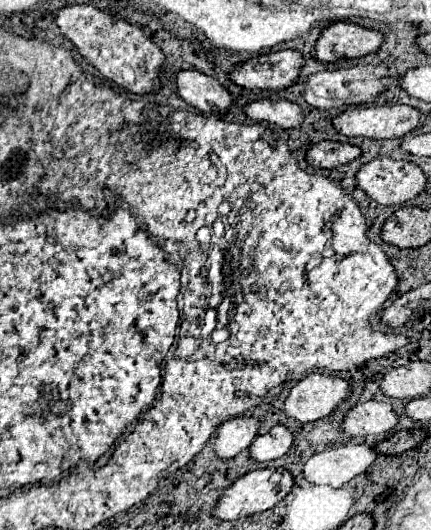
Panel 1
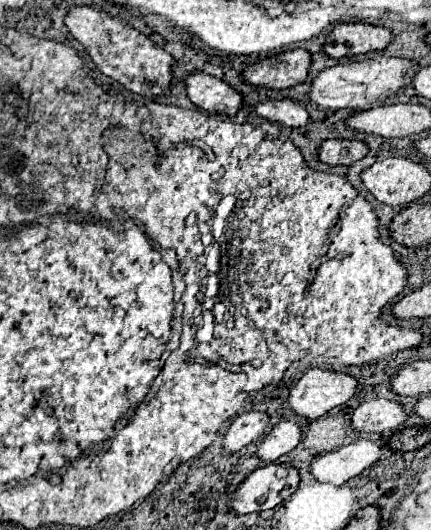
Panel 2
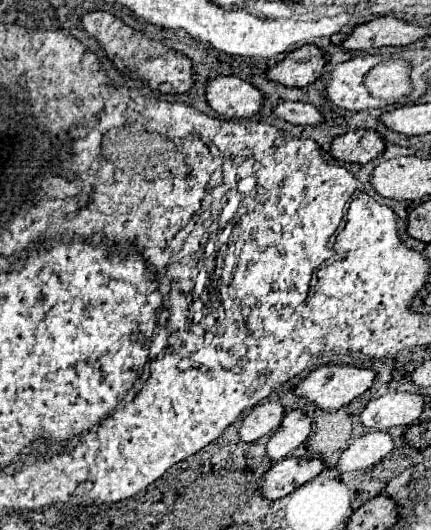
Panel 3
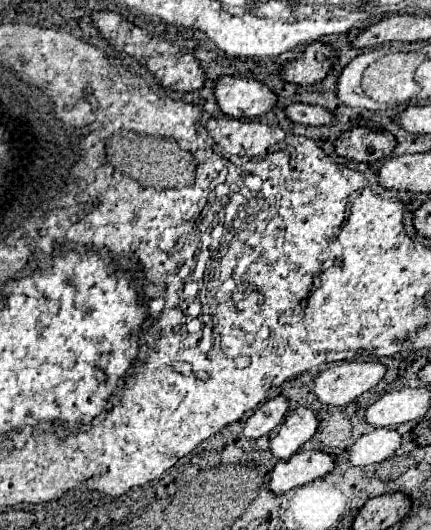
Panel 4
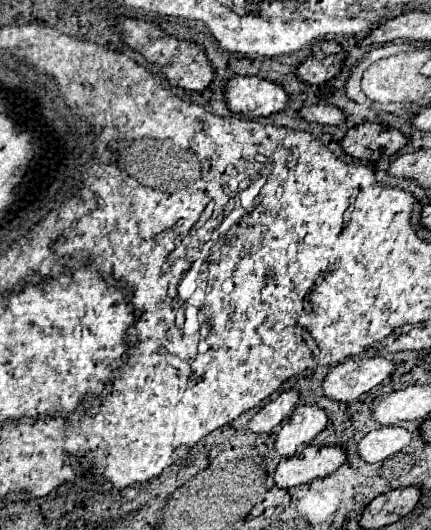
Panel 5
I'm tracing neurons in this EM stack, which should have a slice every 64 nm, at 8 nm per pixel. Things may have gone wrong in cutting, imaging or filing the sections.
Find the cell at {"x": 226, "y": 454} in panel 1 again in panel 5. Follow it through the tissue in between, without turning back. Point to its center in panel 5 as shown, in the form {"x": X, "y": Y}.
{"x": 265, "y": 421}

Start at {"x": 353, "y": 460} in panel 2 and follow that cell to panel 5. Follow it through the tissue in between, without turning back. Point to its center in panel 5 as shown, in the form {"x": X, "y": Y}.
{"x": 384, "y": 442}

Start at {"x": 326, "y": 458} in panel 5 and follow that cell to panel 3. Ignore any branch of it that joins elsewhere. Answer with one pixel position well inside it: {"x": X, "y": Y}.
{"x": 292, "y": 472}

